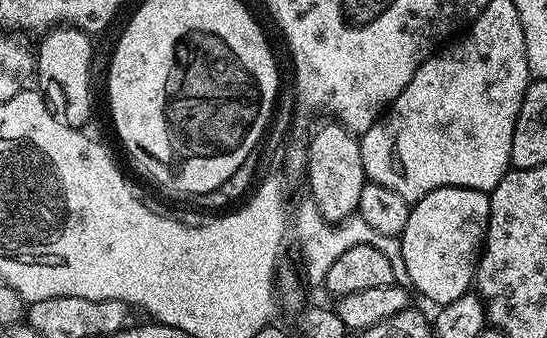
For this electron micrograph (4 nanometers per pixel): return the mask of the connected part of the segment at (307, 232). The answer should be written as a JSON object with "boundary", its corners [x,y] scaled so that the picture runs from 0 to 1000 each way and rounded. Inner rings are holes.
{"boundary":[[[559,601],[545,618],[545,725],[552,734],[554,799],[550,796],[550,805],[556,820],[556,805],[559,805],[561,825],[574,843],[587,846],[600,814],[600,790],[607,790],[607,778],[614,778],[614,766],[622,766],[622,754],[629,754],[629,743],[638,743],[653,725],[678,725],[695,743],[702,743],[709,778],[717,778],[722,834],[742,831],[746,790],[739,781],[733,710],[728,701],[695,695],[686,678],[673,672],[673,660],[665,660],[665,648],[658,639],[631,642],[625,654],[605,663],[605,657],[590,648],[576,607]]]}

